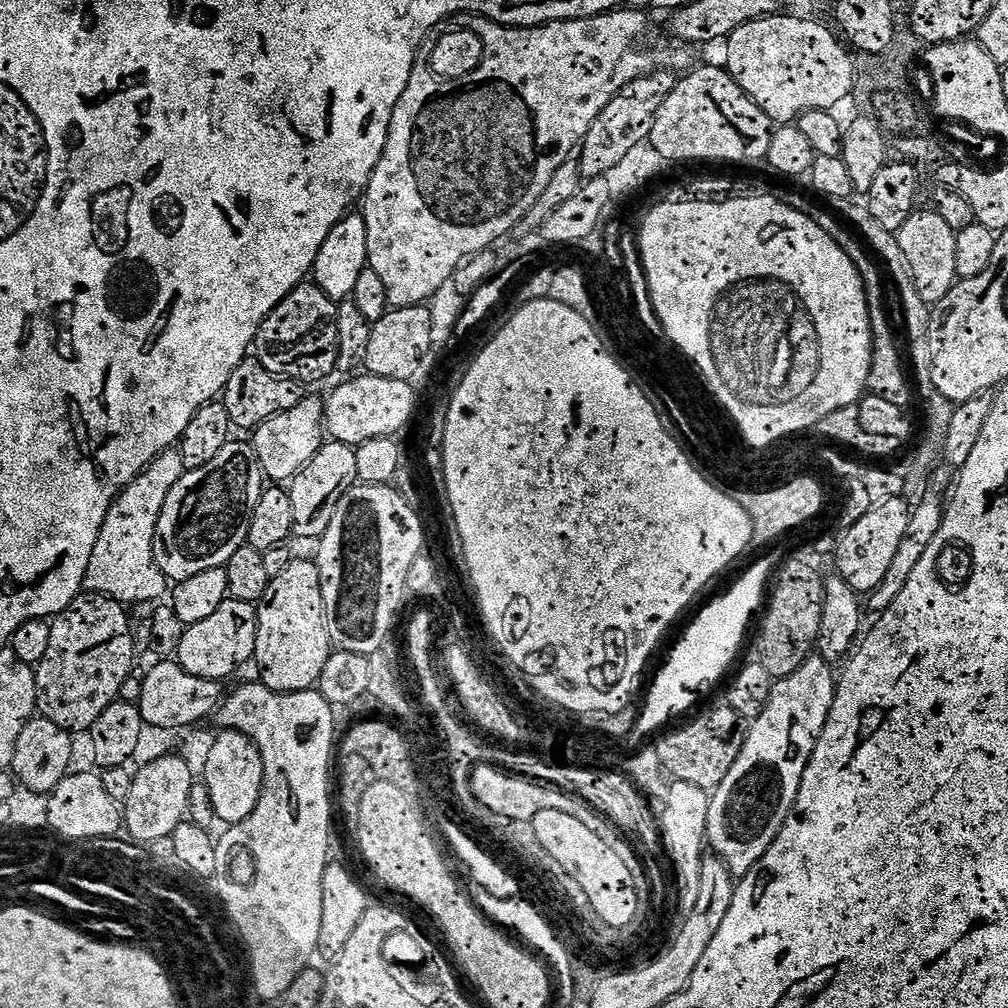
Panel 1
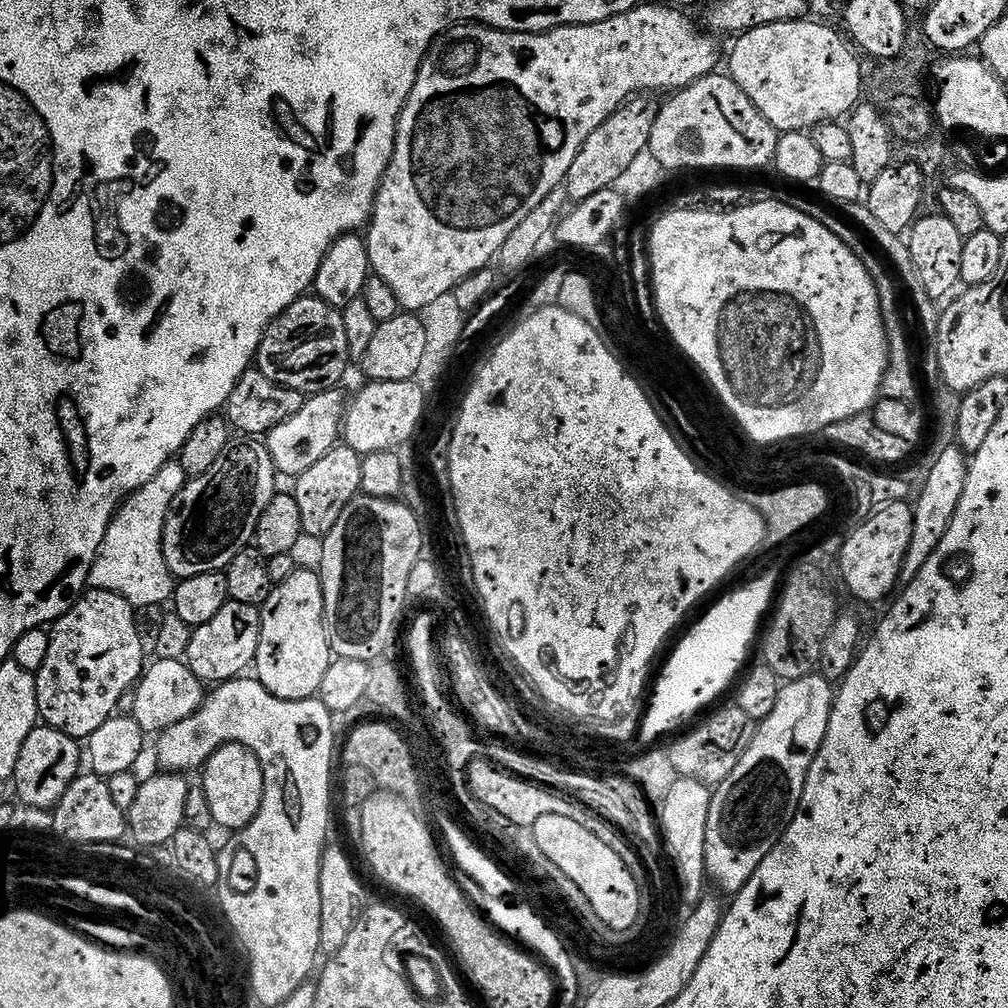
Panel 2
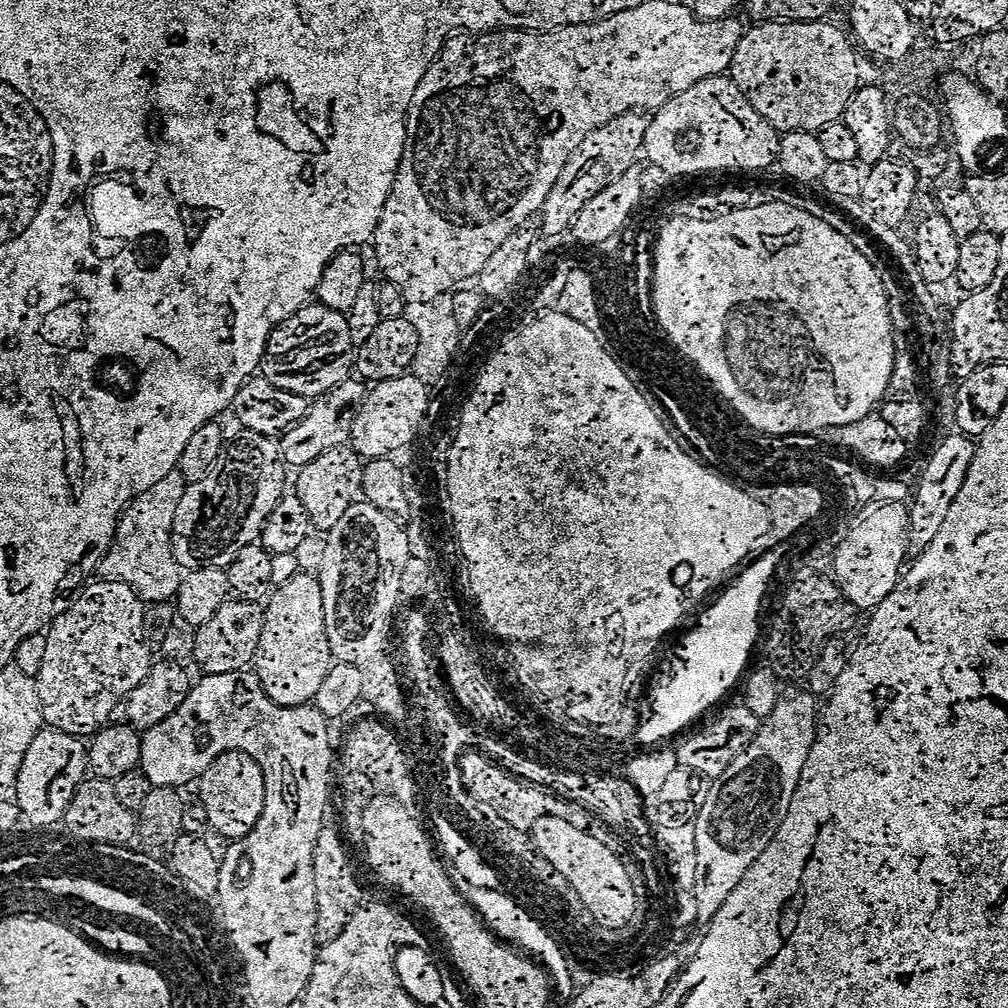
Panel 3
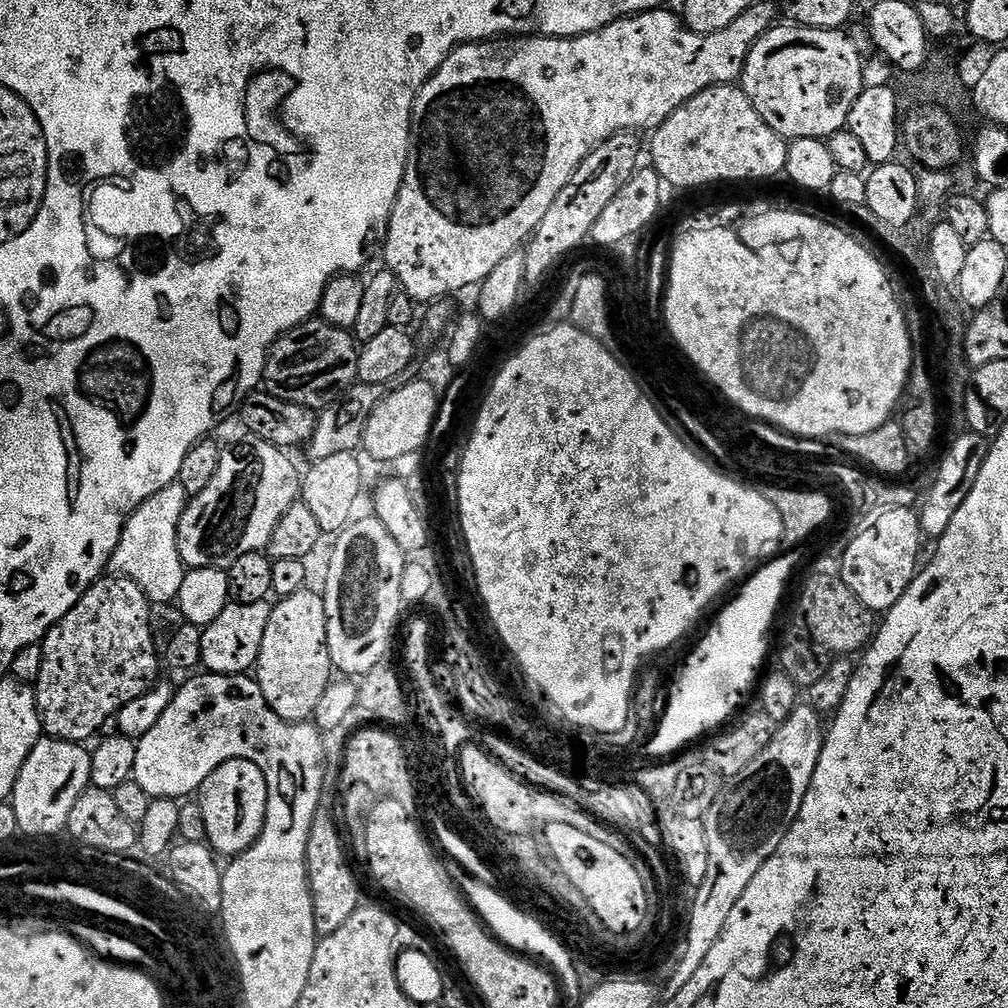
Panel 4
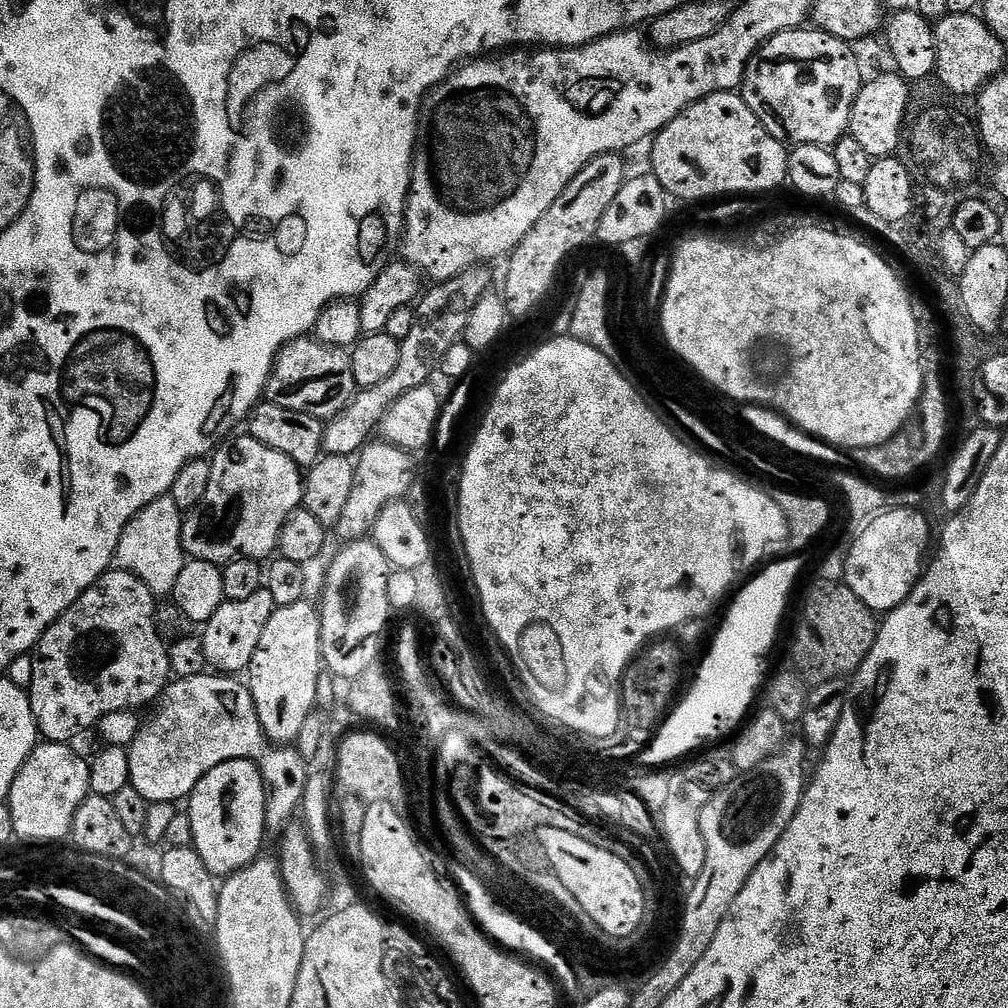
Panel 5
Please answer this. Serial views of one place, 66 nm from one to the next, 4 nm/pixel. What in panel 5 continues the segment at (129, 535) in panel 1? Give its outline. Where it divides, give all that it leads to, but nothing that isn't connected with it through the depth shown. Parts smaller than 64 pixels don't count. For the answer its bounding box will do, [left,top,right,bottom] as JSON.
[115,495,186,598]

